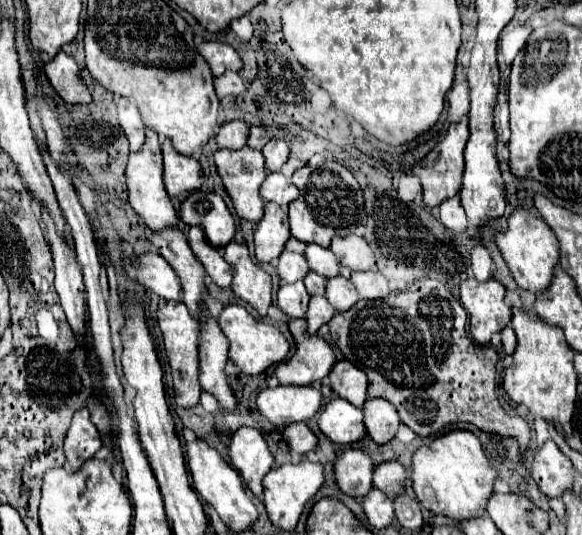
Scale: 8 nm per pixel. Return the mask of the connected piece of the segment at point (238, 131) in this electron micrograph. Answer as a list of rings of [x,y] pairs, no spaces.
[[[232,120],[232,122],[226,122],[224,126],[220,126],[216,142],[220,148],[238,150],[238,148],[246,146],[248,134],[250,134],[250,126],[244,120]]]

